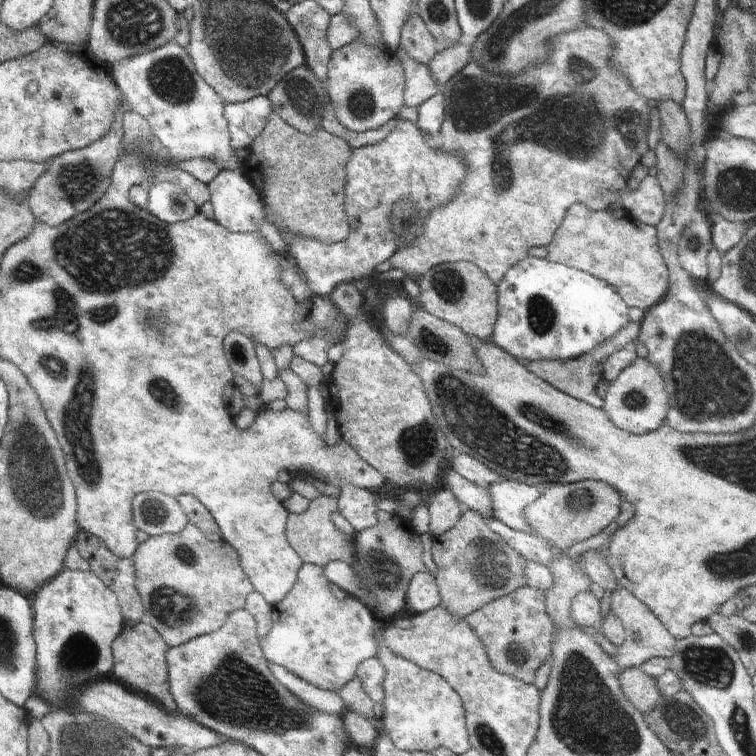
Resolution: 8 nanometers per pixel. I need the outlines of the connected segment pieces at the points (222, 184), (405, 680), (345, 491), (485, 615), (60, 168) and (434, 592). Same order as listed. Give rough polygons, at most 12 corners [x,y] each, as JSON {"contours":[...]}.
{"contours":[[[242,167],[208,183],[214,220],[259,234],[263,203]],[[394,654],[381,727],[408,752],[471,749],[464,705],[435,672]],[[340,482],[337,510],[356,533],[378,524],[374,492]],[[526,585],[466,616],[496,672],[534,684],[554,623]],[[122,139],[50,159],[28,205],[60,226],[110,188]],[[418,573],[407,590],[417,614],[440,604],[435,578]]]}

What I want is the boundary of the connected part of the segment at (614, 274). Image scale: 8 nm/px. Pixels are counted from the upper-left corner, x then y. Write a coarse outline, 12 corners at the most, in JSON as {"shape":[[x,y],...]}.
{"shape":[[568,207],[546,260],[646,312],[668,290],[658,230]]}

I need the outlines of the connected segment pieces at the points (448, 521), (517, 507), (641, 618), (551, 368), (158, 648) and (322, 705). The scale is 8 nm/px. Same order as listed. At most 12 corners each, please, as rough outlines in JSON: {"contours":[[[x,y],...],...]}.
{"contours":[[[443,488],[429,499],[429,534],[450,530],[463,503]],[[500,477],[488,486],[493,517],[534,535],[524,510],[542,487]],[[621,585],[609,610],[622,622],[620,668],[672,658],[677,639]],[[629,320],[610,340],[574,360],[517,361],[544,382],[594,408],[602,359],[637,341]],[[150,624],[112,642],[111,675],[179,714],[170,694],[169,647]],[[280,666],[274,678],[302,704],[322,714],[342,716],[339,692],[318,690]]]}

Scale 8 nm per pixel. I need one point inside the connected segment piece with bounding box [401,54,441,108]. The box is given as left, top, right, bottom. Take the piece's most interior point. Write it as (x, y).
(420, 85)

